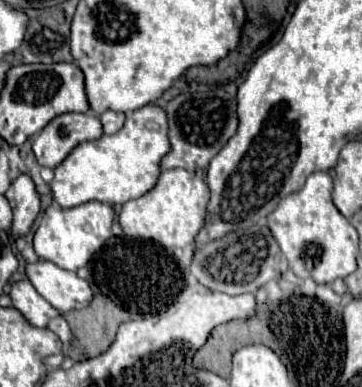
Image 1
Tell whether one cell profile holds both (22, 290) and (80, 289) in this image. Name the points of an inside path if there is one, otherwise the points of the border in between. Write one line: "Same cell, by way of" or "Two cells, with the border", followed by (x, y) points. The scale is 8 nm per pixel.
Two cells, with the border (26, 278), (32, 283), (32, 286), (36, 288), (38, 294), (40, 294), (40, 296), (43, 296), (56, 310), (58, 310), (60, 316)

